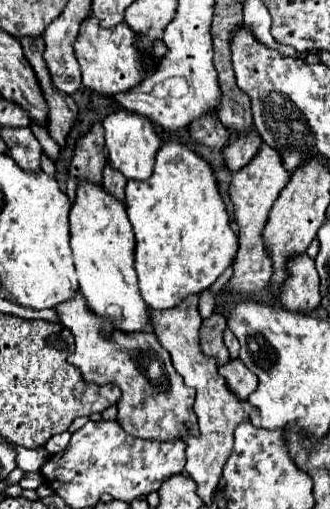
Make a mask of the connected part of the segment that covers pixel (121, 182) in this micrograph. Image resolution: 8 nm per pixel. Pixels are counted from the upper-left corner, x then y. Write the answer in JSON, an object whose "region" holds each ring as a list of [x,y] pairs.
{"region":[[[110,164],[104,166],[104,176],[102,176],[102,186],[116,196],[118,200],[124,200],[124,186],[126,186],[126,178],[122,178],[122,174],[118,174],[118,170],[114,170]]]}

